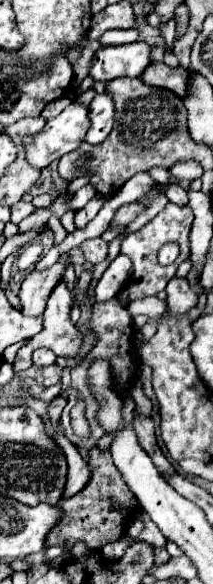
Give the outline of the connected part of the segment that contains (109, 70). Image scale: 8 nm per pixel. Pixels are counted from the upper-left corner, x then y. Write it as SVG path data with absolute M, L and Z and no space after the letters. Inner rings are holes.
M144 41L100 49L102 51L96 51L96 59L90 67L90 77L94 81L110 81L116 77L140 77L144 69L152 63L152 47Z

